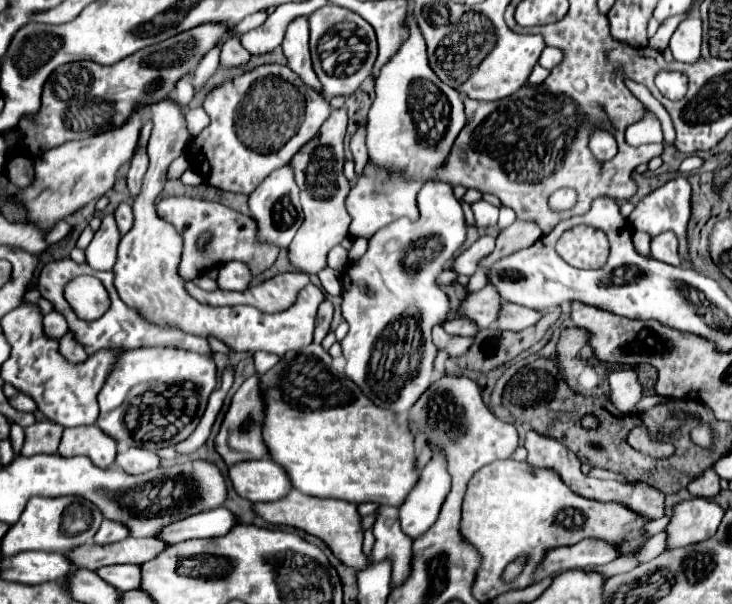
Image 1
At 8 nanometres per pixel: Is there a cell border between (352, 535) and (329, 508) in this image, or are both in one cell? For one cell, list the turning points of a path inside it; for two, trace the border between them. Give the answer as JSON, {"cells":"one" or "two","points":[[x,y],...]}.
{"cells":"one","points":[[338,522]]}

